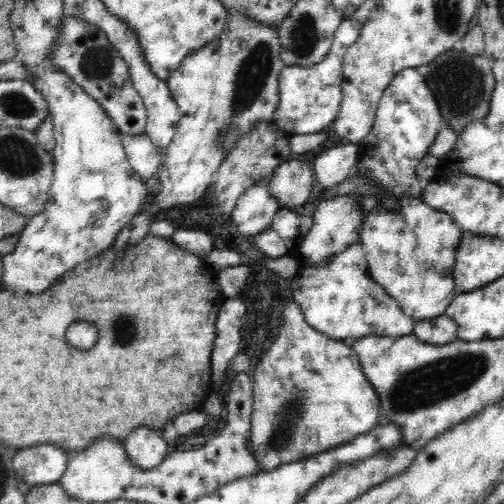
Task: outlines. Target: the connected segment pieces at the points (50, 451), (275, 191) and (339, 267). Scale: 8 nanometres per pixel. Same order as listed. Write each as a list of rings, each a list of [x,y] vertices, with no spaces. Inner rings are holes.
[[[54,444],[38,448],[17,449],[12,455],[12,464],[18,480],[30,486],[58,483],[68,462],[66,451]]]
[[[290,158],[276,166],[270,177],[270,193],[279,206],[304,206],[312,194],[314,173],[310,164]]]
[[[360,243],[348,246],[344,252],[320,262],[318,266],[310,266],[309,269],[300,269],[292,278],[292,298],[302,309],[304,320],[318,332],[326,336],[343,341],[345,338],[362,338],[368,335],[378,337],[403,337],[413,334],[415,321],[410,318],[391,298],[380,284],[378,284],[368,271],[368,261],[364,247]]]

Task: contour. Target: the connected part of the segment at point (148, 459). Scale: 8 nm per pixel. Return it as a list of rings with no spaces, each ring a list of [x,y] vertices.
[[[146,426],[132,430],[132,434],[123,443],[130,461],[140,469],[156,468],[169,453],[162,433]]]

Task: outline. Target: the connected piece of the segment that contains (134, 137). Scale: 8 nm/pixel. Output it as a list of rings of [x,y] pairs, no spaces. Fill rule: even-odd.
[[[145,132],[142,134],[121,134],[122,147],[126,153],[126,159],[130,161],[132,170],[140,178],[152,178],[158,174],[158,166],[163,162],[162,152],[156,148]]]

